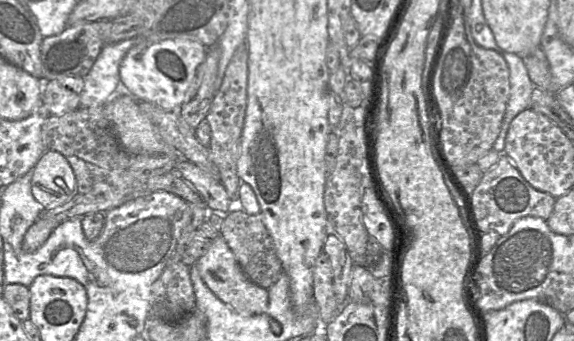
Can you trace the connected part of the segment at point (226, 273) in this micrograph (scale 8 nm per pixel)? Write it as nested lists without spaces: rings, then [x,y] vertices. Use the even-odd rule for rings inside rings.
[[[221,235],[212,240],[208,251],[195,262],[195,265],[211,292],[240,315],[252,316],[267,310],[267,289],[248,279]]]

